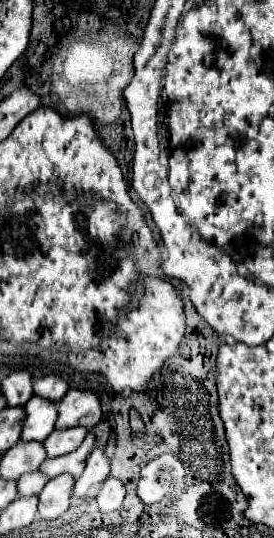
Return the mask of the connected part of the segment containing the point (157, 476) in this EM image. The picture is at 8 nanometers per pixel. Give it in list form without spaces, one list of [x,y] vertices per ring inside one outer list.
[[[162,454],[150,460],[138,480],[138,496],[144,504],[160,502],[184,478],[184,466],[174,454]]]

